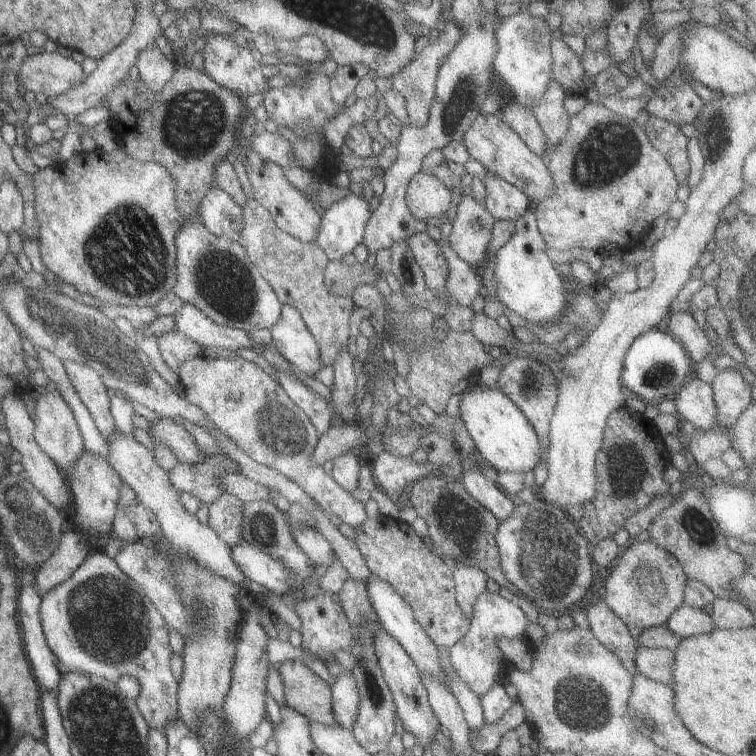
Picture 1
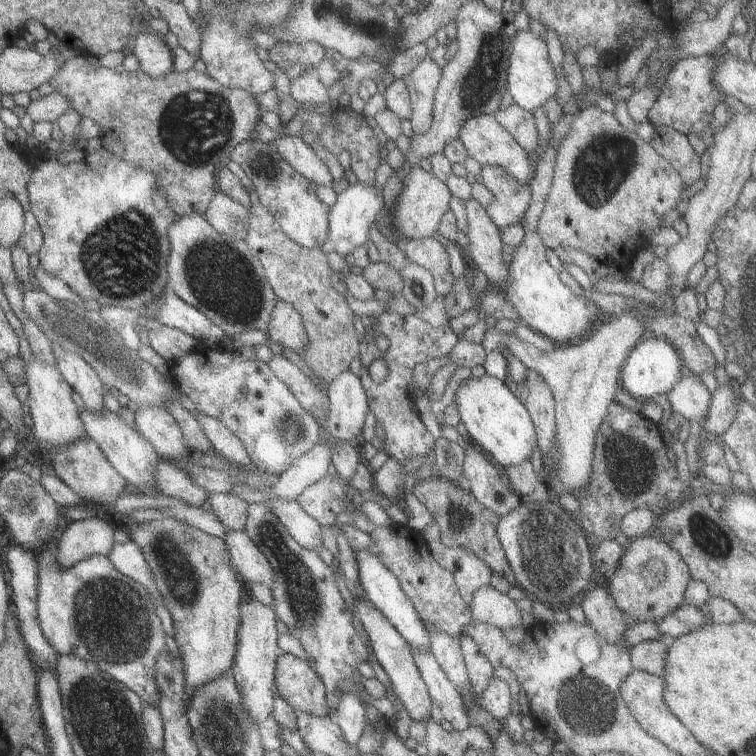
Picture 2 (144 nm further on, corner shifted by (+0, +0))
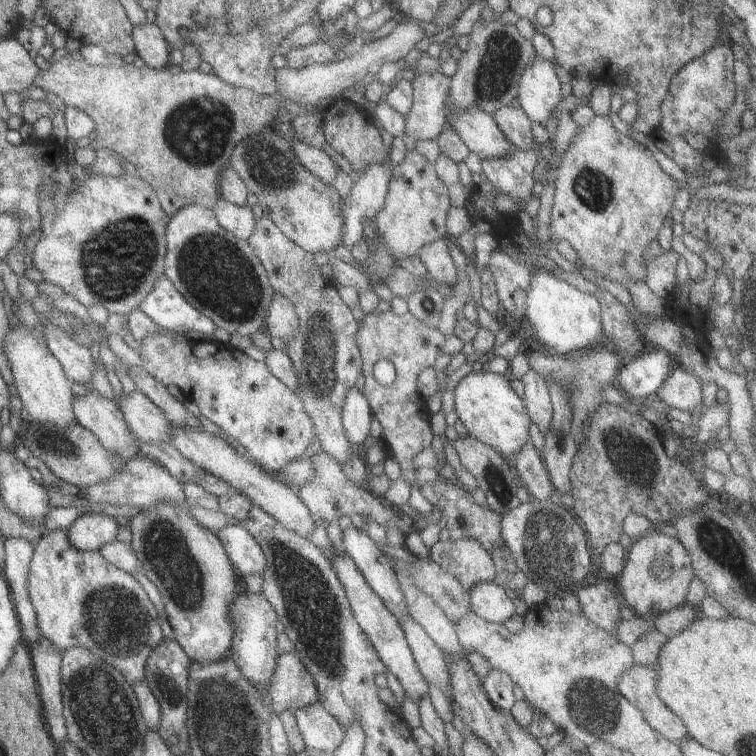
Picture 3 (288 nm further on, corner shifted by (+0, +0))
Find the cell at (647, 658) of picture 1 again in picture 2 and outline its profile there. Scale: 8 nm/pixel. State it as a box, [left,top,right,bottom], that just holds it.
[627,642,667,678]

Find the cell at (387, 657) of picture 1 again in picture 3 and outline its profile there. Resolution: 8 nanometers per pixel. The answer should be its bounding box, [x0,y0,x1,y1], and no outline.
[331,548,429,704]

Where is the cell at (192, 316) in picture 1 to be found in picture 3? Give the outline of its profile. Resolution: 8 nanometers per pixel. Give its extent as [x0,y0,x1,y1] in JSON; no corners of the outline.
[139,278,215,338]

